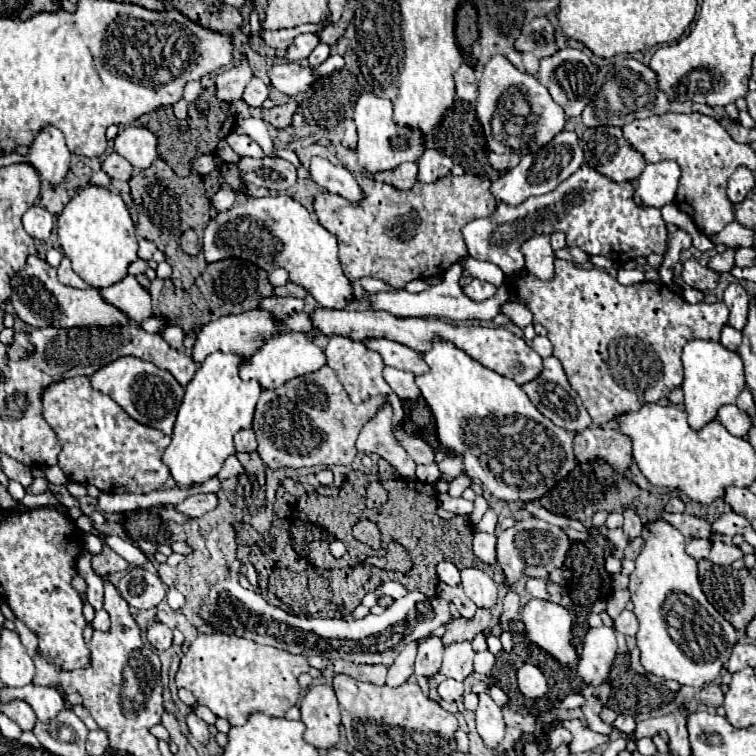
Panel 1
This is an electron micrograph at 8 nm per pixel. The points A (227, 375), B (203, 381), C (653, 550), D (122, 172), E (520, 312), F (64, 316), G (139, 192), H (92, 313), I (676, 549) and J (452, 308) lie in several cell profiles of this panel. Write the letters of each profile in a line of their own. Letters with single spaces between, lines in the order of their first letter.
A B
C I
D
E
F H
G
J

